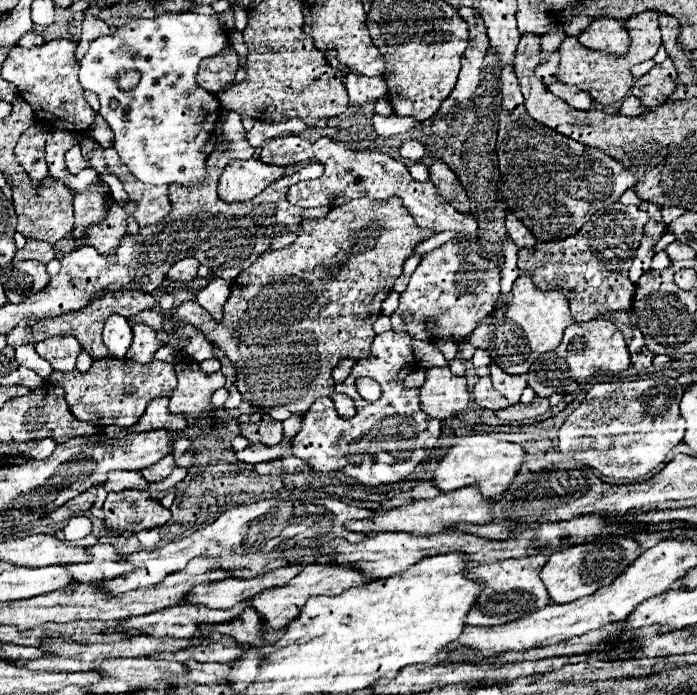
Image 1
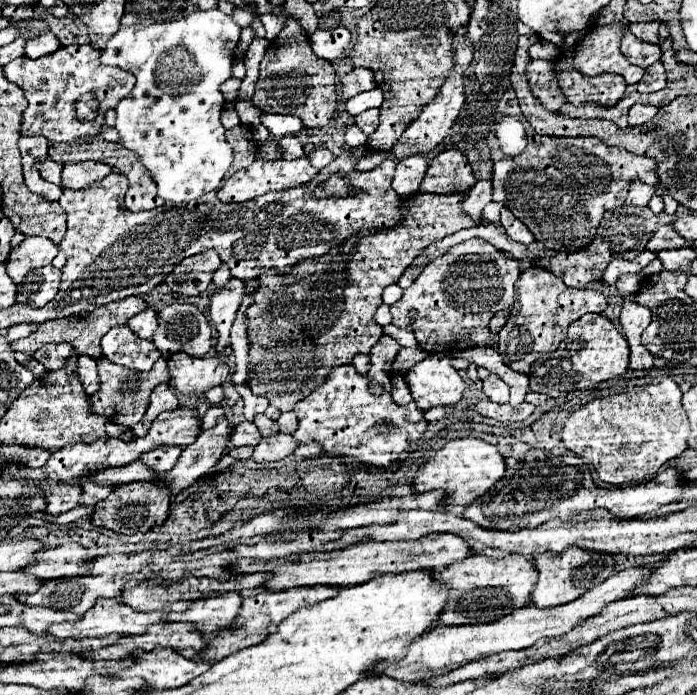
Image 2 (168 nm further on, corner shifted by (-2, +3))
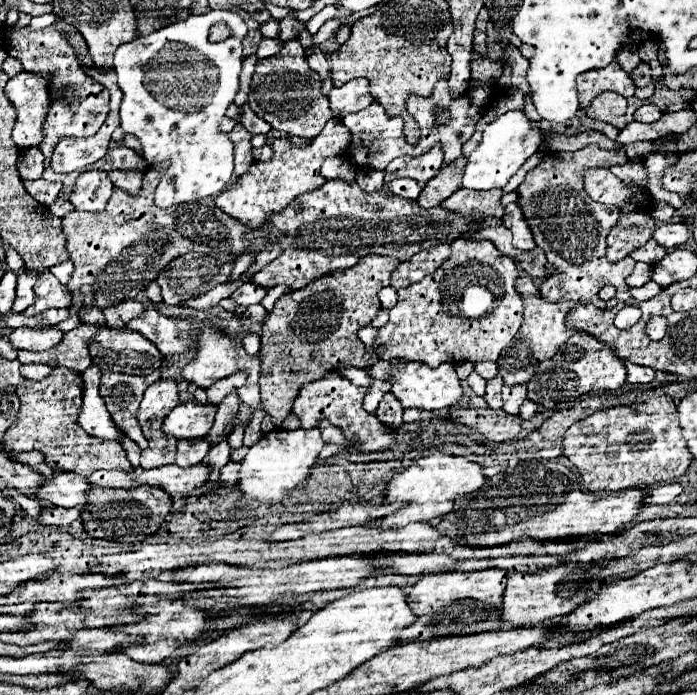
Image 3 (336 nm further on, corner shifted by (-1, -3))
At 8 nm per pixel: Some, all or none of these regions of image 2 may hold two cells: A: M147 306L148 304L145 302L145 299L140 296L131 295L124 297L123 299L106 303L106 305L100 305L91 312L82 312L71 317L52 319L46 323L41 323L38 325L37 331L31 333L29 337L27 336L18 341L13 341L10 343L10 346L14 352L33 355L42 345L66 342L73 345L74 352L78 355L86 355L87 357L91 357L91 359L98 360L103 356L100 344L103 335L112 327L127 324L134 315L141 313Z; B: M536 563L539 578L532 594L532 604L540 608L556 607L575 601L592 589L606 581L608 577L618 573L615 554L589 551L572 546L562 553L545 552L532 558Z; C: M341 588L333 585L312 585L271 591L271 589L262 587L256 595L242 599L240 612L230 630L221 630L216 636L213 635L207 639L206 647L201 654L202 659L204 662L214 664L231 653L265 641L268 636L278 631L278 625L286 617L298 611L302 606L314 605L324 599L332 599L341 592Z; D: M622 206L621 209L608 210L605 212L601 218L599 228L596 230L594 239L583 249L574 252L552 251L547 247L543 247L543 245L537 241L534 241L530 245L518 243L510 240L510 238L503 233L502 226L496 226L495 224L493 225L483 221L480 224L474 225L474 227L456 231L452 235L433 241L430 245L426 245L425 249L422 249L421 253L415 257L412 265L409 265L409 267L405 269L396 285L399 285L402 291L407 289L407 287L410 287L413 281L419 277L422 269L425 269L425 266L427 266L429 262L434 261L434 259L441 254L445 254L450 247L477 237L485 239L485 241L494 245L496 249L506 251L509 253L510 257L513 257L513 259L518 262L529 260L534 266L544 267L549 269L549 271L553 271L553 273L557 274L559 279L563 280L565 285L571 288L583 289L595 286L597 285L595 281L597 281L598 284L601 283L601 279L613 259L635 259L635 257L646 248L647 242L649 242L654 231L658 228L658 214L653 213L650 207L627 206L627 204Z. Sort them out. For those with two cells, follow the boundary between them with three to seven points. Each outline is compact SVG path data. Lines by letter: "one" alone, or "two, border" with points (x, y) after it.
A: one
B: one
C: one
D: one

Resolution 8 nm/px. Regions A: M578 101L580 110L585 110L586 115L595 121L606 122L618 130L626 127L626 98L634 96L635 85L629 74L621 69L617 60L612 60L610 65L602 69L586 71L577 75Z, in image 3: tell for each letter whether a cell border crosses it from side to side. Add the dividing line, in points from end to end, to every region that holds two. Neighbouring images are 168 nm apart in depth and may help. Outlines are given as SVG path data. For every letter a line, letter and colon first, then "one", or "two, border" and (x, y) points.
A: two, border (625, 98), (621, 94), (606, 90), (598, 94), (587, 106), (586, 110)

